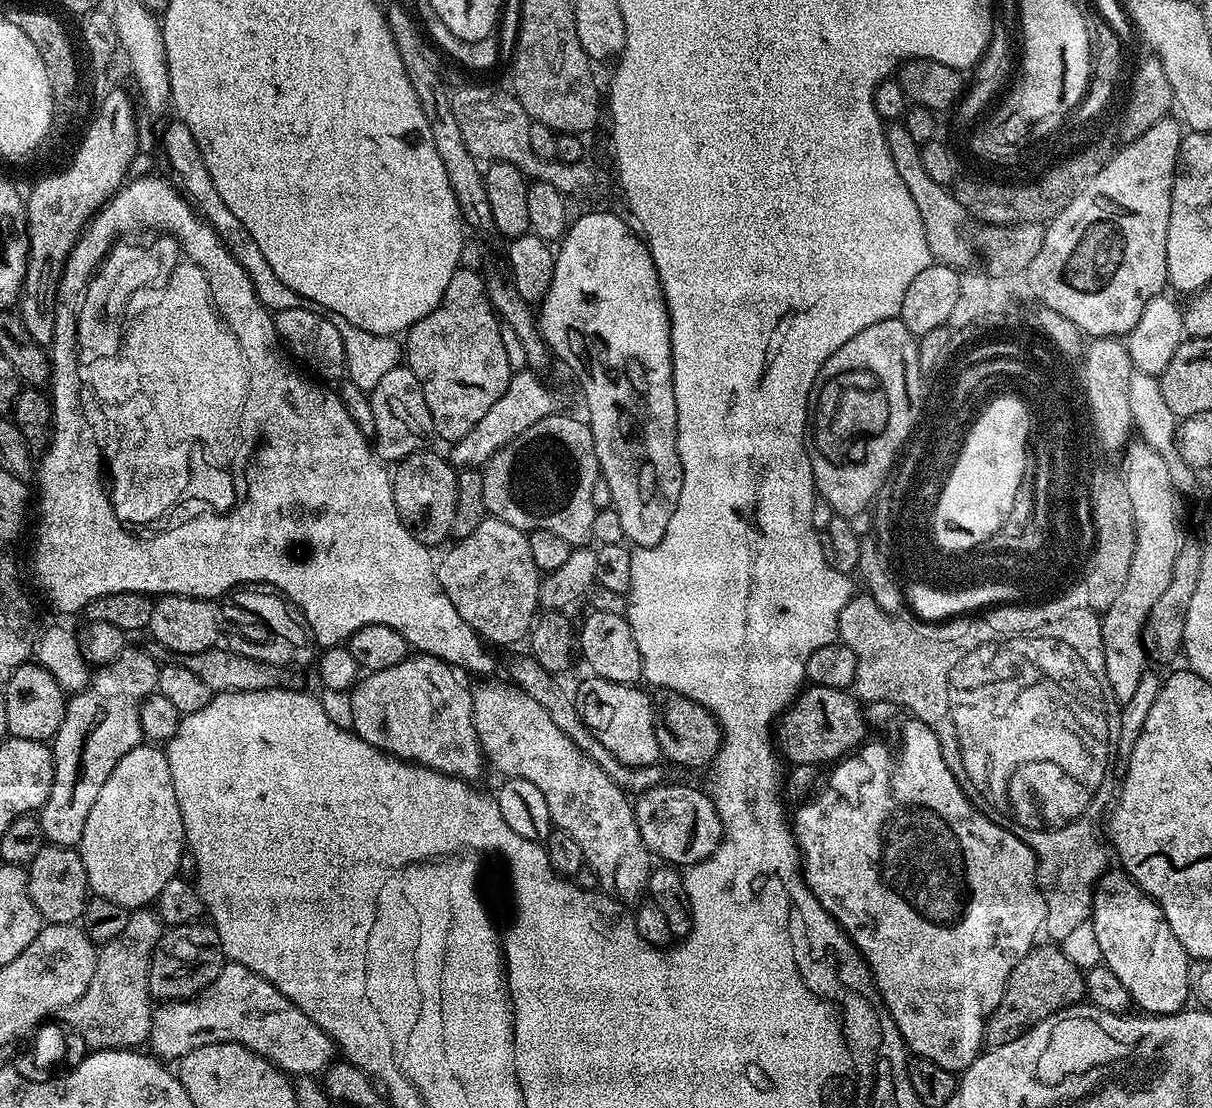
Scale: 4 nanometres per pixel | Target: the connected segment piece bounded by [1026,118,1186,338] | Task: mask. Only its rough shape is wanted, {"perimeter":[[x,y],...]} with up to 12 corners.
{"perimeter":[[1154,122],[1044,228],[1026,280],[1092,338],[1168,284],[1186,132]]}

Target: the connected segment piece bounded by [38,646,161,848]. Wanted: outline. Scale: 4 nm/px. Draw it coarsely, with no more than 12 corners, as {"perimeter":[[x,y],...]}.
{"perimeter":[[126,646],[65,703],[40,835],[76,848],[142,742],[161,665]]}

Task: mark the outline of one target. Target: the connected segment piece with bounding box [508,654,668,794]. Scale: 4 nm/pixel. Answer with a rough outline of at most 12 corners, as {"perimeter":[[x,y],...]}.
{"perimeter":[[530,654],[509,664],[511,683],[625,793],[667,781],[667,767],[626,766],[582,722],[577,683]]}

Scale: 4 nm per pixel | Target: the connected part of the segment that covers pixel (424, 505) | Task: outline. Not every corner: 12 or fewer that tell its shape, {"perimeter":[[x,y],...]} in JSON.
{"perimeter":[[433,450],[390,476],[394,512],[418,543],[453,535],[457,469]]}

